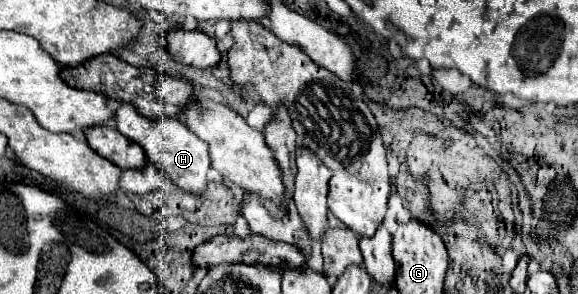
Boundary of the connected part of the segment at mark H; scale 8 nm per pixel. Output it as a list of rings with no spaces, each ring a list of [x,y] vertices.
[[[121,104],[115,112],[113,120],[117,122],[117,130],[137,142],[143,150],[147,160],[151,160],[163,174],[167,174],[179,188],[187,192],[203,192],[207,186],[207,170],[211,166],[207,144],[199,140],[181,120],[177,118],[145,118],[137,114],[133,104]]]

